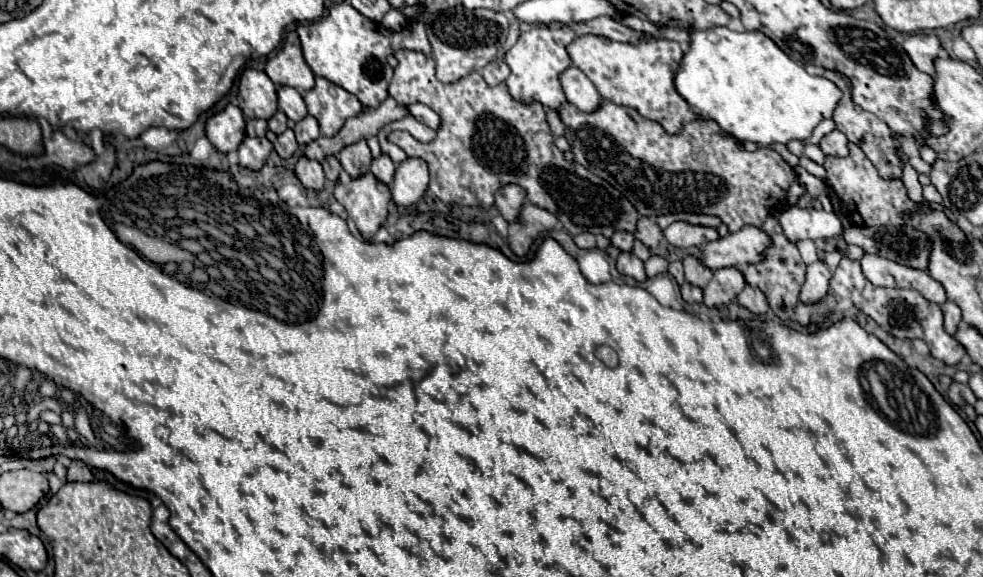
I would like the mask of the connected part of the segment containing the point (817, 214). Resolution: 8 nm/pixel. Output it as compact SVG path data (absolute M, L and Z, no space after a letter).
M792 206L780 216L780 226L790 242L798 240L830 240L842 234L844 226L836 212Z

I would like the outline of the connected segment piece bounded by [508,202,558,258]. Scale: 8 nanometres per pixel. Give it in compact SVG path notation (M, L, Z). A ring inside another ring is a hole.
M526 202L522 206L520 218L516 222L510 224L510 234L508 234L508 246L510 250L524 258L534 242L534 238L540 232L548 232L554 230L558 226L558 218L554 214L550 214L548 210L542 210L530 202Z

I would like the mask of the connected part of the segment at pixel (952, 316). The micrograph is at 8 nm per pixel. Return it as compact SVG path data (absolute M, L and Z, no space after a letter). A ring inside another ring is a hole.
M944 302L942 304L942 312L944 312L944 330L948 334L954 334L954 330L958 328L958 322L962 320L962 312L954 302Z

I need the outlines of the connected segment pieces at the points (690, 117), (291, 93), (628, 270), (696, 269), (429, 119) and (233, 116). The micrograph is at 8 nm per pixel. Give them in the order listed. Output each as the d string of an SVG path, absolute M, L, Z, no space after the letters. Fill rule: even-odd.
M590 34L580 36L578 42L570 44L570 58L574 66L592 80L604 100L636 108L644 118L658 122L670 134L680 134L684 124L702 118L674 88L674 74L682 62L682 56L684 52L678 42L662 40L642 40L634 46L610 42L608 38L598 38Z
M278 86L278 104L280 104L280 110L294 122L300 122L308 114L302 94L294 88Z
M620 252L620 256L616 258L616 270L624 276L630 276L638 282L646 282L646 270L644 270L644 262L640 258L636 258L632 252Z
M694 256L684 258L684 274L686 274L686 280L698 288L706 288L706 284L712 278L712 270L702 266L700 258L694 258Z
M410 104L410 114L416 120L420 120L422 124L426 124L426 126L430 126L434 130L440 128L440 116L432 108L428 108L426 104Z
M228 104L222 112L214 114L208 122L206 122L206 136L208 140L214 144L214 148L222 154L228 154L232 150L238 150L240 142L246 136L244 130L244 114L238 106Z

